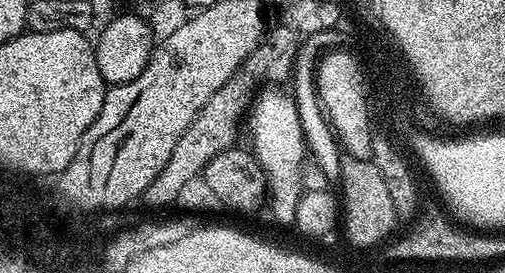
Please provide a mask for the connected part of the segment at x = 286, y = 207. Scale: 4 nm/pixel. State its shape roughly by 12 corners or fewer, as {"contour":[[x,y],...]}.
{"contour":[[266,86],[248,108],[268,208],[295,223],[307,159],[289,91]]}

